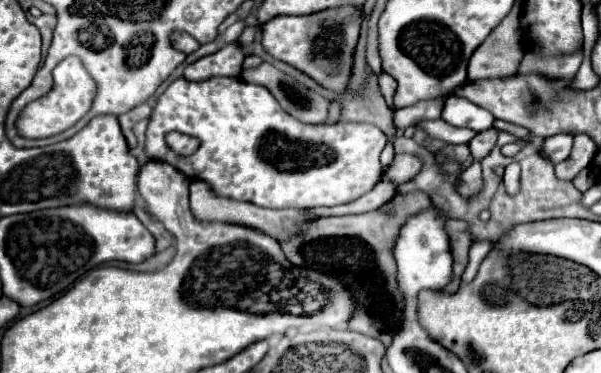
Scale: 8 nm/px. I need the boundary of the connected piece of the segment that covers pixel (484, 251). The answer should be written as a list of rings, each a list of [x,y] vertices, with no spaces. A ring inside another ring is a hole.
[[[488,239],[476,242],[475,245],[471,246],[468,255],[468,264],[462,275],[462,282],[464,284],[470,283],[475,278],[481,262],[492,249],[492,245],[493,242]]]

